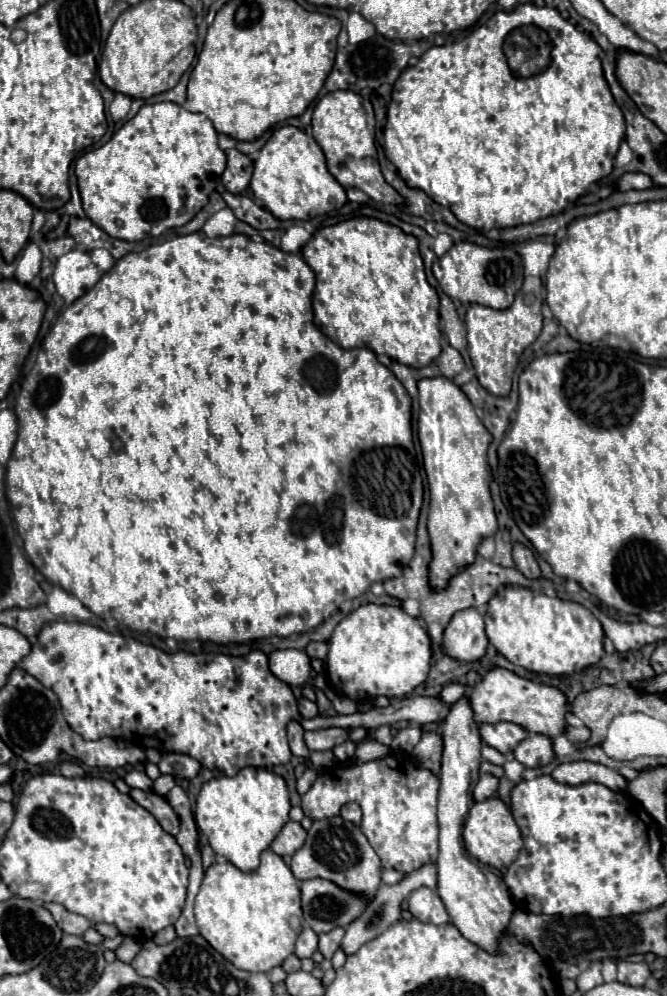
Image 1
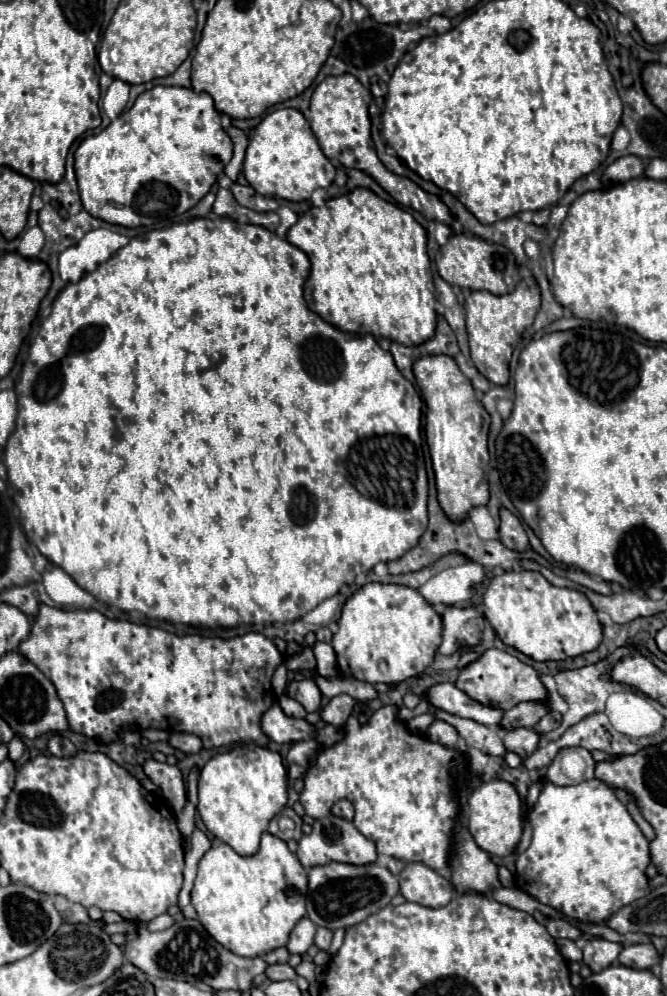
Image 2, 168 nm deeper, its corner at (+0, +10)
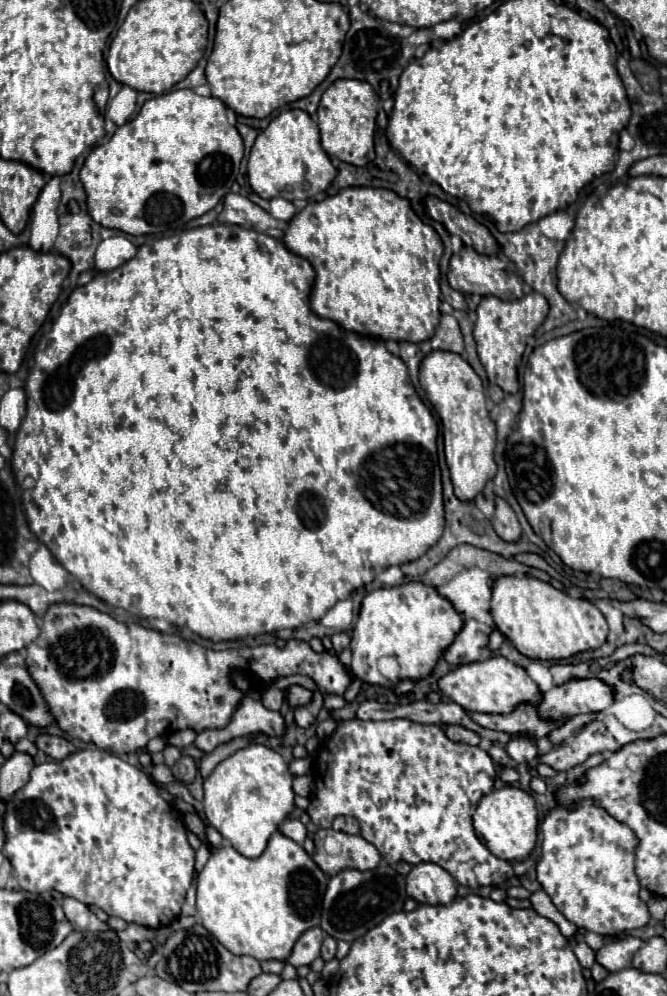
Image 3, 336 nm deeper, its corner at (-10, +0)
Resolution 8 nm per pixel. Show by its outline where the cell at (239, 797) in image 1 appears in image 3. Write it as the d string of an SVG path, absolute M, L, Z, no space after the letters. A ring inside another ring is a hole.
M253 744L237 750L219 762L211 776L203 782L203 806L209 826L213 826L225 840L229 840L239 854L247 858L259 858L271 834L295 808L291 780L293 774L289 772L289 766L275 750L263 744Z

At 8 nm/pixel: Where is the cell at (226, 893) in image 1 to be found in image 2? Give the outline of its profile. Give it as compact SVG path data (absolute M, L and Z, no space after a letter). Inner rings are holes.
M265 832L261 836L261 848L253 856L239 856L225 842L213 844L199 860L195 886L191 890L191 904L197 910L199 922L205 930L225 948L237 956L265 956L267 952L287 944L293 926L305 916L305 894L307 894L307 872L299 858L287 848L287 844Z

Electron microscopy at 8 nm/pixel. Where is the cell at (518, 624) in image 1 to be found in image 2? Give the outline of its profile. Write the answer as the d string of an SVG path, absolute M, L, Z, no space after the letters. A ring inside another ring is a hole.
M511 570L493 576L483 594L483 614L505 646L513 646L537 662L573 658L601 644L601 622L587 596L549 584L539 572Z

